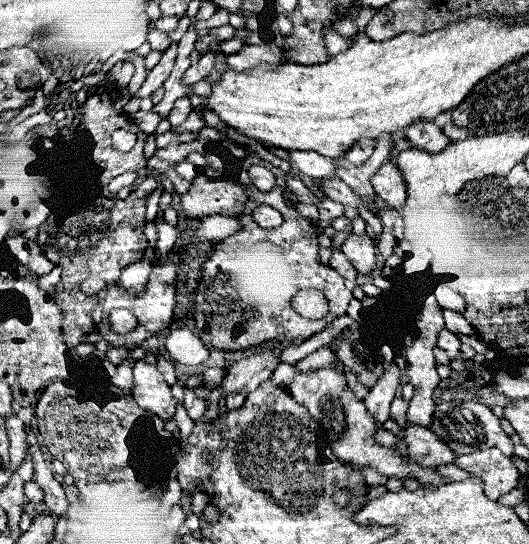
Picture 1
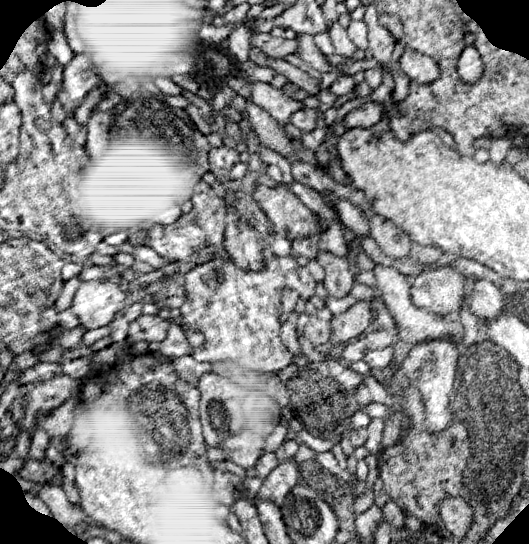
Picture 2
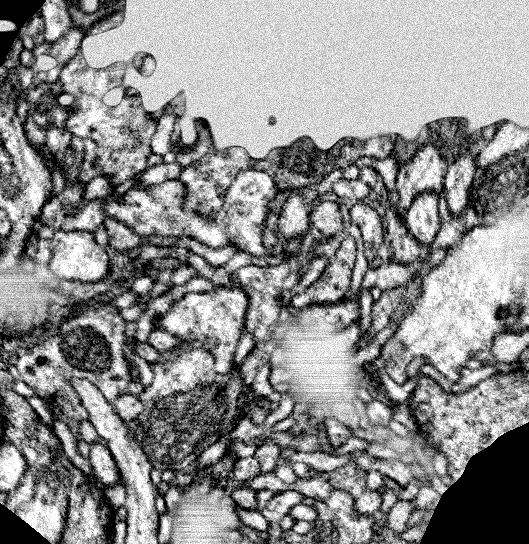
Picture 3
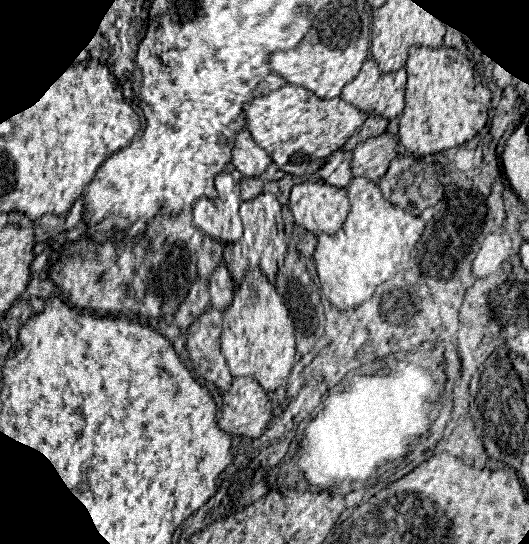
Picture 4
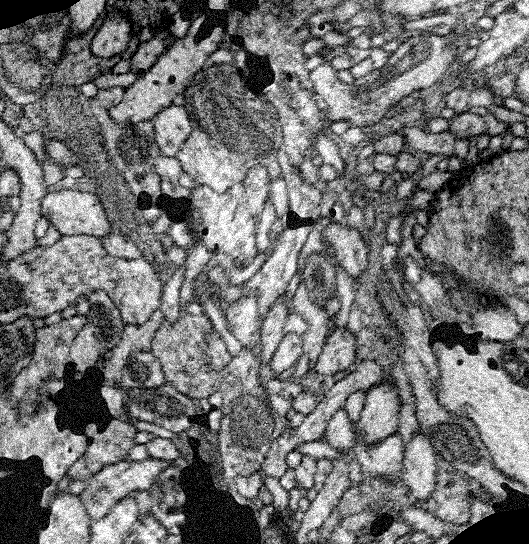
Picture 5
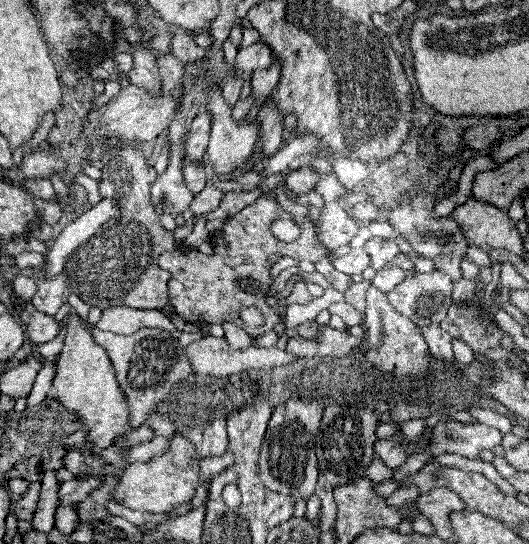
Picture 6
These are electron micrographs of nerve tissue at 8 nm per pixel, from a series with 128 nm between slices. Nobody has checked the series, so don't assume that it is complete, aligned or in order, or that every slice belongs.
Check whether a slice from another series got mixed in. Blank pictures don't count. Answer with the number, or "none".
4

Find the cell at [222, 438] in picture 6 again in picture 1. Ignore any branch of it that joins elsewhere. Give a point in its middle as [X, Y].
[249, 374]

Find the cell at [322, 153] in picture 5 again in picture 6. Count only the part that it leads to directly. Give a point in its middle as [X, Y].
[76, 232]

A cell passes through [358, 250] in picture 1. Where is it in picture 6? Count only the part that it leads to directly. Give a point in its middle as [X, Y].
[365, 213]

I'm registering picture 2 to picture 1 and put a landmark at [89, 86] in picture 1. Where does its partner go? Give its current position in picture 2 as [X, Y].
[249, 12]

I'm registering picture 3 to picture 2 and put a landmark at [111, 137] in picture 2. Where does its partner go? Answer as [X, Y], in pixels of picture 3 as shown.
[143, 434]

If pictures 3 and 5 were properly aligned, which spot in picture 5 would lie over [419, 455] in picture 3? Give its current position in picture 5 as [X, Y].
[475, 151]

